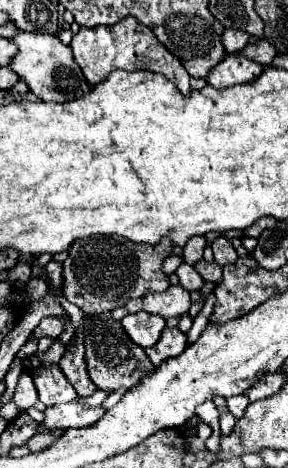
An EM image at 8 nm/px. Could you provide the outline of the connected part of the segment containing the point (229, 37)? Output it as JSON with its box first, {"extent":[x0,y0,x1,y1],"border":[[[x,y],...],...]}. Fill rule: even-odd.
{"extent":[221,29,249,53],"border":[[[225,29],[221,41],[223,41],[223,47],[225,47],[227,53],[237,53],[237,51],[241,51],[247,45],[249,35],[239,31],[239,29]]]}

